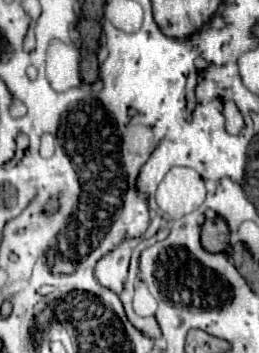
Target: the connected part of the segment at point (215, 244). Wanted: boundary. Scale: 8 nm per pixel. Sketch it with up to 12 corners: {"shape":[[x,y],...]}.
{"shape":[[220,216],[202,226],[202,248],[226,252],[228,224]]}

